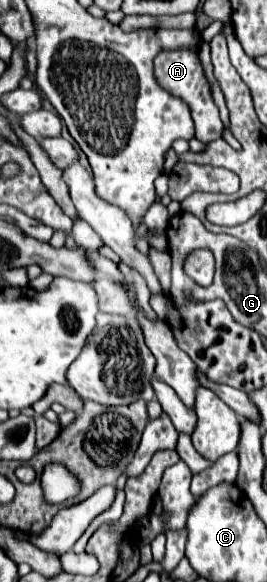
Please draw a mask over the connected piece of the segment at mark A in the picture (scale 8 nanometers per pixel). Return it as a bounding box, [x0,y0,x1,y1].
[153,48,223,143]

